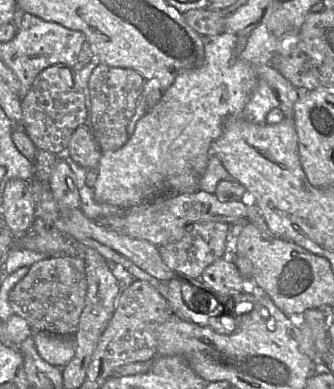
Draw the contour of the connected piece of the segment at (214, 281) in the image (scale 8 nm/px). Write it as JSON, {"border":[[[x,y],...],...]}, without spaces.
{"border":[[[224,257],[207,266],[200,280],[219,296],[231,296],[246,291],[246,281],[231,258]]]}

